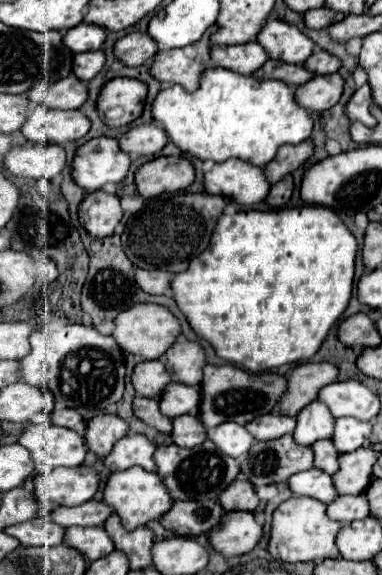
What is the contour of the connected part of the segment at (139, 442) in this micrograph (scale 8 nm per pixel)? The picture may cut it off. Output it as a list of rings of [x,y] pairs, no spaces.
[[[126,435],[120,441],[116,441],[112,453],[104,457],[104,465],[108,471],[124,471],[132,465],[140,465],[146,471],[154,471],[154,451],[156,445],[148,441],[144,435]]]

